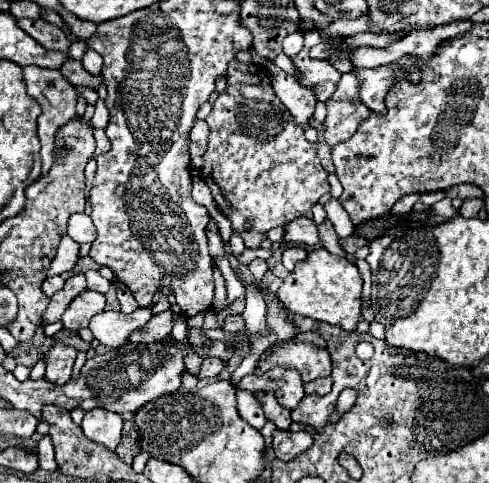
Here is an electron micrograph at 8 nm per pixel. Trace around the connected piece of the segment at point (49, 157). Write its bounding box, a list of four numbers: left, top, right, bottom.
[23,65,79,175]

